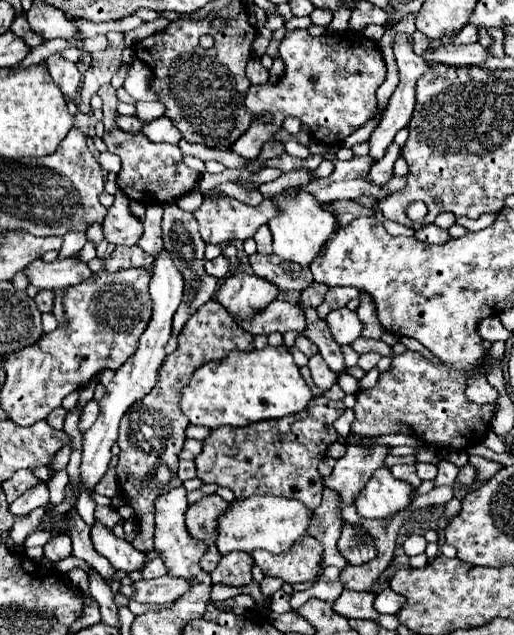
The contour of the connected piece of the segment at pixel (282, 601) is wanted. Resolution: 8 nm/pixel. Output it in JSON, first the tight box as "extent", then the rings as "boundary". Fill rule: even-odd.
{"extent":[272,590,290,612],"boundary":[[[278,590],[278,592],[272,596],[272,610],[274,610],[274,612],[288,612],[288,610],[290,610],[290,594]]]}

